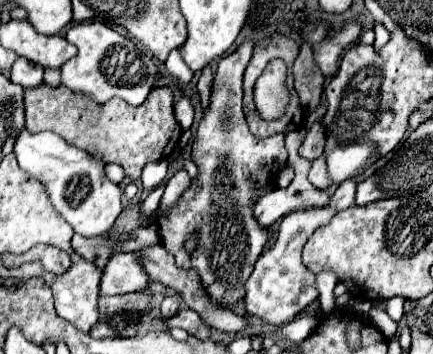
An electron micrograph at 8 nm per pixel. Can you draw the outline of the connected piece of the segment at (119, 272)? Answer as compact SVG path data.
M114 254L102 274L100 280L100 294L112 296L112 294L128 294L128 292L140 292L148 284L148 276L144 274L144 268L140 266L140 260L136 254Z

